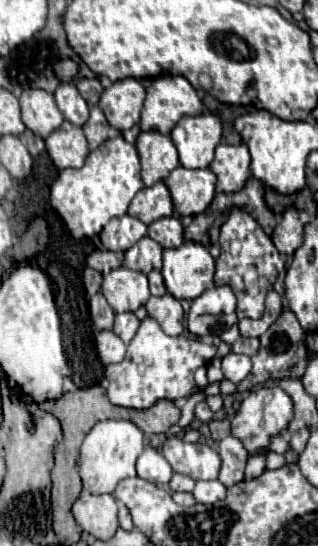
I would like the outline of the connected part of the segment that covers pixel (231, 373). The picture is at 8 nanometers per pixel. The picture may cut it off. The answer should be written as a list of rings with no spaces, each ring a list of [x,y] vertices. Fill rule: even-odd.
[[[228,353],[224,359],[222,359],[222,371],[224,371],[224,377],[230,379],[232,383],[240,383],[242,379],[246,379],[246,375],[250,373],[252,369],[252,361],[248,355],[238,355],[238,353]]]

